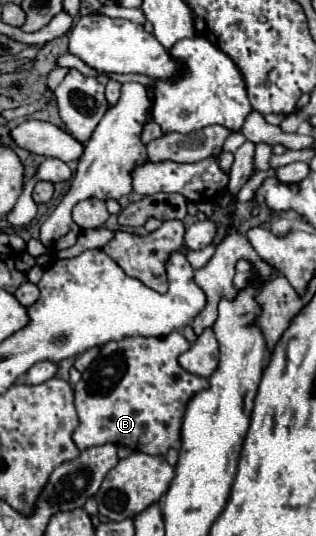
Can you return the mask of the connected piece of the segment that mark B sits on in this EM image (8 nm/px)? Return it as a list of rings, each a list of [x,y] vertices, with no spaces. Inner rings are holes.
[[[173,331],[165,337],[125,337],[121,341],[109,341],[101,347],[101,357],[97,357],[85,371],[83,371],[83,377],[81,381],[75,385],[75,407],[77,407],[77,413],[79,413],[79,427],[75,429],[73,433],[73,441],[77,443],[79,449],[87,449],[87,447],[97,447],[97,445],[105,445],[105,443],[113,443],[113,445],[123,445],[123,447],[129,447],[133,451],[141,451],[141,453],[147,453],[147,455],[165,455],[171,447],[173,449],[179,449],[181,445],[181,421],[183,421],[183,413],[185,413],[185,405],[187,401],[199,393],[201,389],[207,389],[207,379],[203,377],[197,377],[197,375],[191,375],[187,373],[183,367],[179,367],[177,363],[177,357],[189,349],[189,341],[179,333],[179,331]]]

